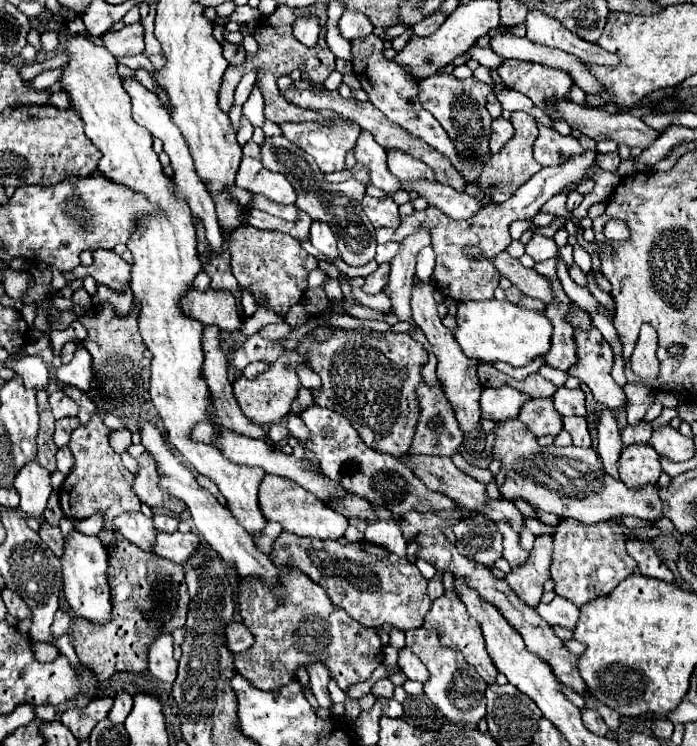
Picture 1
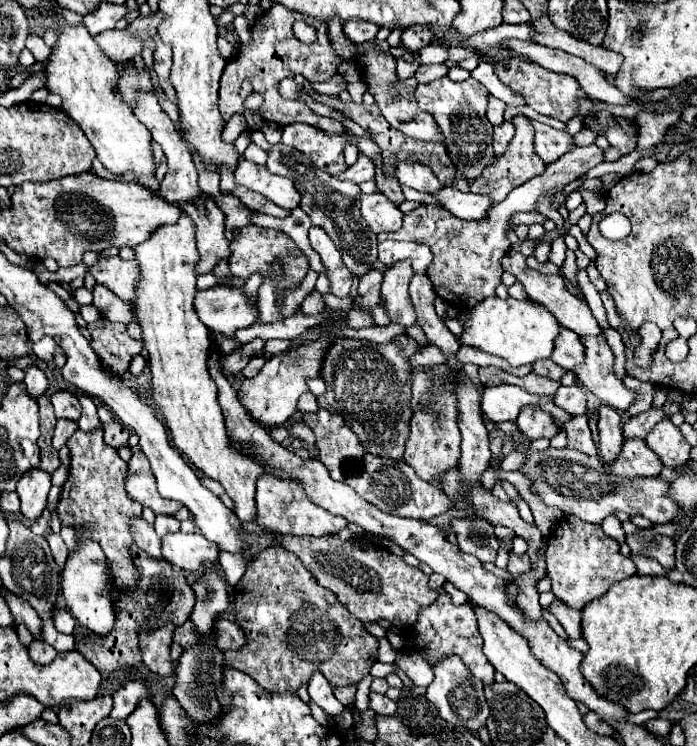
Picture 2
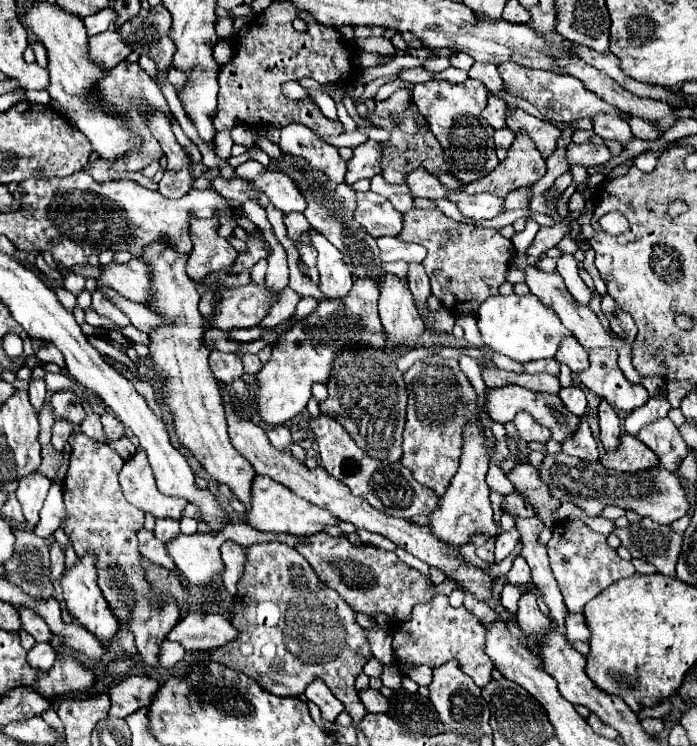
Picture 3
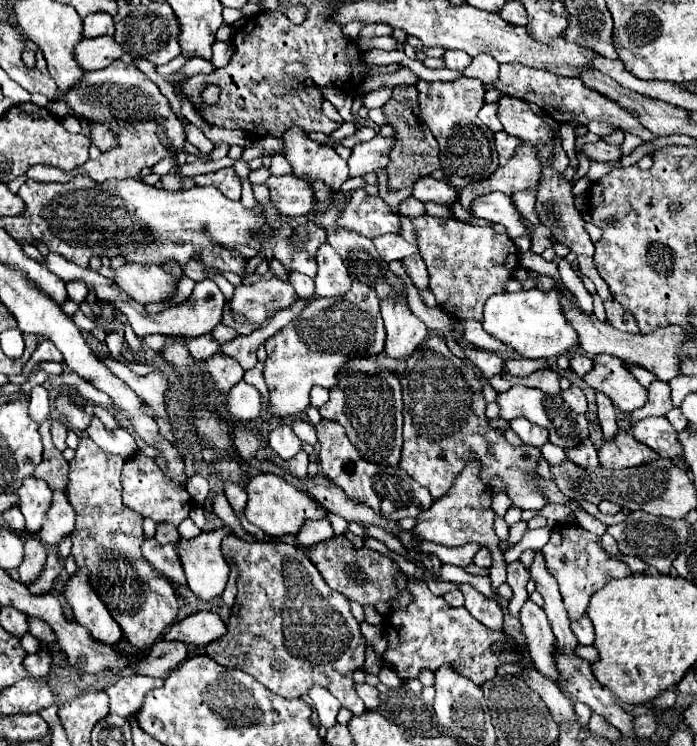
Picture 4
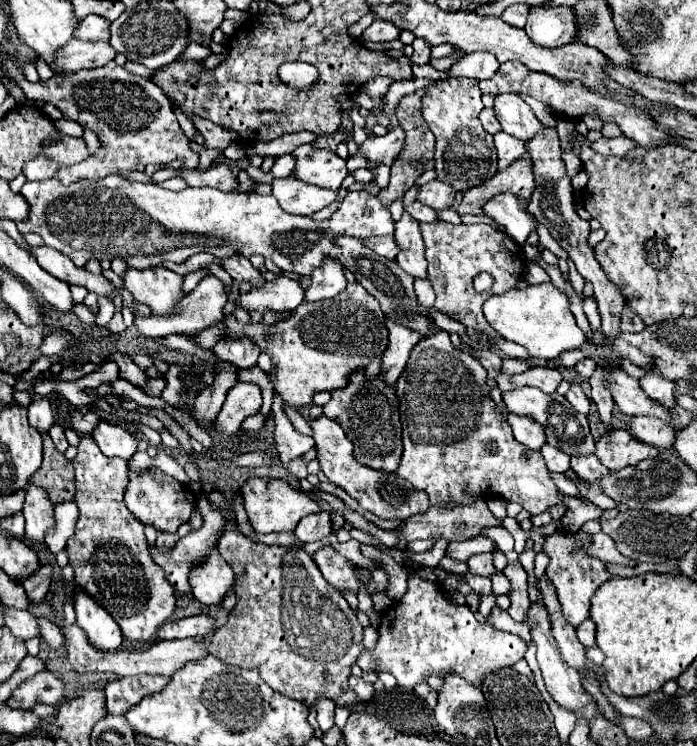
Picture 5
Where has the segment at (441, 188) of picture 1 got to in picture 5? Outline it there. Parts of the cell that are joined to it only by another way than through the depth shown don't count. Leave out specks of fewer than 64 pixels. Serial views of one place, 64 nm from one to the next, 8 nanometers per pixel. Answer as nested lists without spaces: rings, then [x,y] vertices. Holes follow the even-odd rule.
[[[498,194],[490,198],[482,206],[482,214],[494,220],[496,224],[506,228],[506,234],[516,242],[524,244],[528,234],[536,228],[536,222],[530,212],[524,212],[516,196],[512,194]]]

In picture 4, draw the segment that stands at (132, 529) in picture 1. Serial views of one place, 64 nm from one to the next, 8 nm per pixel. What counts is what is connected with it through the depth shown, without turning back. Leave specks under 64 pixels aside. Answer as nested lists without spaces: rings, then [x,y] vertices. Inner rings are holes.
[[[144,536],[142,544],[142,556],[158,568],[164,576],[168,576],[174,584],[186,584],[184,582],[184,572],[180,568],[178,556],[176,556],[176,544],[158,544],[154,538]]]

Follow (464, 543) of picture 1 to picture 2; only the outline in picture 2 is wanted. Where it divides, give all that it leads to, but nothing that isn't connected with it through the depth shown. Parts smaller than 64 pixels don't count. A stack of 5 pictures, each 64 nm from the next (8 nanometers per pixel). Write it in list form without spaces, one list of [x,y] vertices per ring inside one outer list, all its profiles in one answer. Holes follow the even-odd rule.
[[[468,518],[452,520],[452,530],[458,536],[458,548],[466,554],[474,554],[480,562],[494,562],[498,554],[498,538],[488,520]]]

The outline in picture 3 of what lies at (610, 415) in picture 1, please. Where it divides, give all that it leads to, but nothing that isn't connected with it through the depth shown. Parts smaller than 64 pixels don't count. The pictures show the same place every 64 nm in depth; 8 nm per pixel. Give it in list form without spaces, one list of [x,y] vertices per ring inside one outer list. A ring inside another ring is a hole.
[[[606,400],[600,402],[598,418],[600,418],[600,442],[602,442],[602,448],[606,452],[612,452],[612,450],[616,450],[616,446],[620,442],[620,436],[622,436],[620,418],[618,418],[616,410]]]

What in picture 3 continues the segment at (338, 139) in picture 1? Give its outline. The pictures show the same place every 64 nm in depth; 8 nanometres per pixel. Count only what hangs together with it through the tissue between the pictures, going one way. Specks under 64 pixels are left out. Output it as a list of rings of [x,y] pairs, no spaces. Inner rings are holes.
[[[288,124],[282,130],[280,144],[282,152],[288,152],[292,156],[302,156],[308,160],[316,170],[322,170],[330,180],[344,182],[344,160],[340,158],[338,150],[324,142],[316,132],[310,128],[304,128],[304,124]]]

